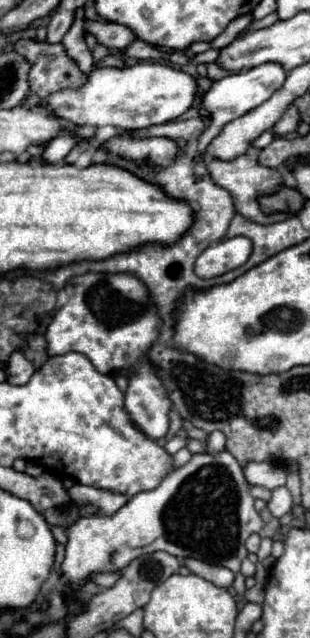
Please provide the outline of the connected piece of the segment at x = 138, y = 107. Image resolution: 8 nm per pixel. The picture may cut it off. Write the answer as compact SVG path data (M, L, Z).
M138 63L132 67L94 69L80 89L64 89L48 97L48 107L54 115L72 121L80 127L112 125L120 131L134 131L152 125L162 125L184 115L196 99L198 79L162 63Z

